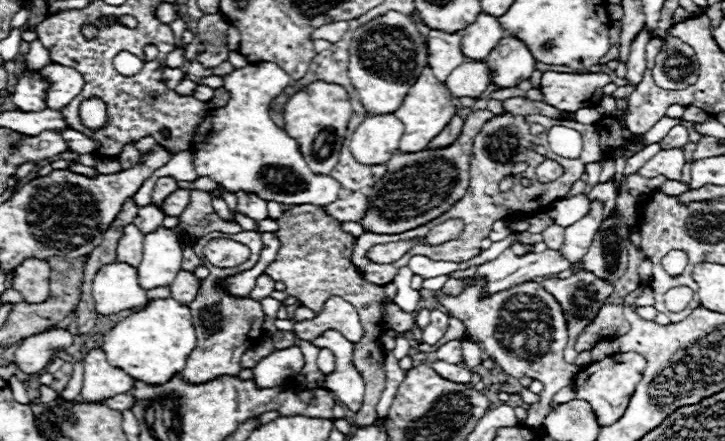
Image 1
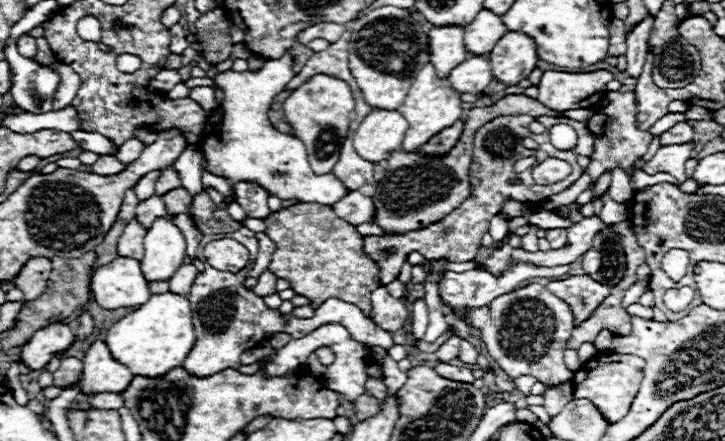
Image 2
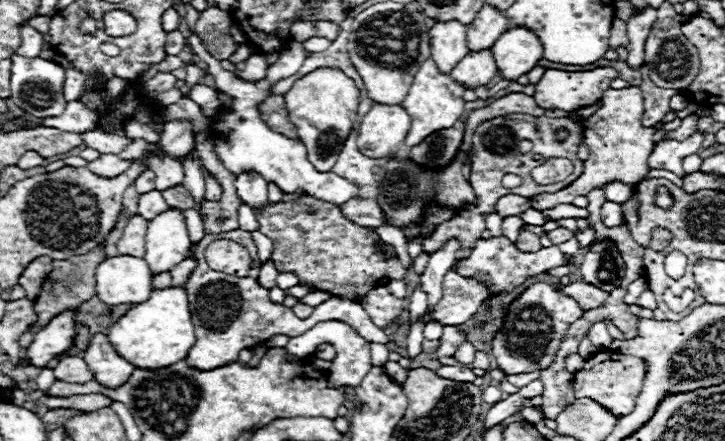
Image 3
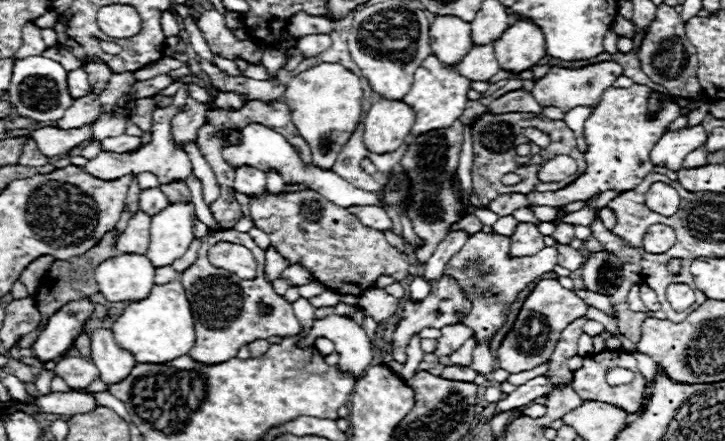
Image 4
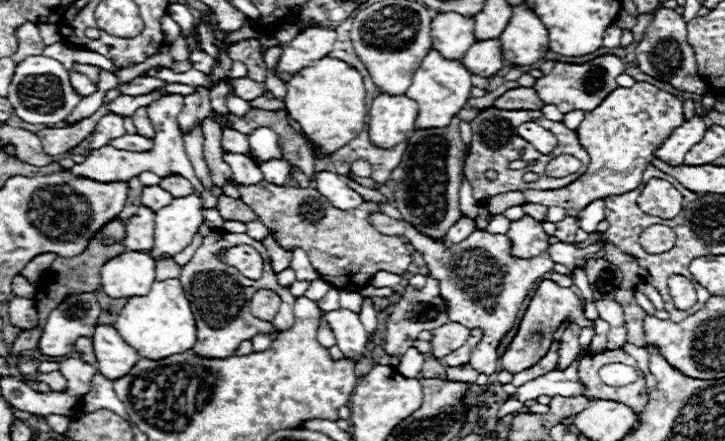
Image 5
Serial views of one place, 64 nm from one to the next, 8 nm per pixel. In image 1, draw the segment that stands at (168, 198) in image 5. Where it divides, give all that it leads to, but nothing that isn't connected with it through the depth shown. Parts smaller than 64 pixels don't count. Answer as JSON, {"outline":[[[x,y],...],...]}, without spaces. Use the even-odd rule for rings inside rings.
{"outline":[[[148,204],[138,208],[138,216],[134,218],[134,224],[140,226],[140,230],[144,230],[144,234],[156,230],[156,226],[160,226],[164,220],[164,212],[162,208],[158,208],[156,204]]]}

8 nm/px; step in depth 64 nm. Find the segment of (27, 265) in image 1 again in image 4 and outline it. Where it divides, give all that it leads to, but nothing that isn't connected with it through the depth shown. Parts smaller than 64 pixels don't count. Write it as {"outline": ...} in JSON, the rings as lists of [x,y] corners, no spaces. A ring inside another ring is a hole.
{"outline":[[[48,254],[48,256],[40,256],[36,258],[36,262],[30,262],[24,270],[24,274],[20,274],[20,280],[26,284],[28,292],[34,294],[36,292],[36,286],[40,284],[40,278],[50,270],[54,258]]]}

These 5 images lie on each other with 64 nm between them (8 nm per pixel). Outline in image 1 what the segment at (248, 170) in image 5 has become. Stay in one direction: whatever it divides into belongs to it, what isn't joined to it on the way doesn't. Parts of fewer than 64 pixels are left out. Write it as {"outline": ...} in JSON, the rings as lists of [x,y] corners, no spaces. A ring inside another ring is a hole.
{"outline":[[[236,192],[238,196],[238,210],[242,214],[246,214],[252,220],[264,220],[268,218],[268,210],[266,210],[266,202],[258,196],[258,194],[246,194],[246,192]]]}

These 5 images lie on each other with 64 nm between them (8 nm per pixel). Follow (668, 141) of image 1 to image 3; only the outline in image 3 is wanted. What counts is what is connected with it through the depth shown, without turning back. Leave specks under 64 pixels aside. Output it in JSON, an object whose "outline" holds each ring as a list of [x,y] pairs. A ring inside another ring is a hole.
{"outline":[[[690,114],[690,116],[686,116],[686,118],[682,120],[682,126],[680,126],[680,128],[676,128],[674,132],[668,132],[666,136],[668,136],[668,138],[686,138],[688,134],[692,134],[692,132],[696,130],[698,120],[700,120],[698,114]]]}

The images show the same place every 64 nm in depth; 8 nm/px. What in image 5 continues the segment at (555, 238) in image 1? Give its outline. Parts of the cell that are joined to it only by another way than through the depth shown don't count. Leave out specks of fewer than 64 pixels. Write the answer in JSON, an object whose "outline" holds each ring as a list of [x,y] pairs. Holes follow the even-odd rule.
{"outline":[[[636,82],[630,88],[616,88],[616,90],[612,90],[612,94],[608,94],[608,98],[604,98],[604,102],[600,102],[600,106],[586,112],[582,124],[578,126],[580,144],[586,148],[586,152],[590,156],[588,170],[578,180],[574,180],[572,184],[558,188],[558,190],[524,190],[522,192],[524,200],[534,202],[534,204],[542,204],[542,206],[564,208],[566,218],[562,222],[556,222],[558,230],[556,230],[554,236],[560,242],[574,242],[574,234],[580,228],[578,212],[584,210],[594,200],[608,198],[608,196],[614,196],[614,194],[626,194],[626,192],[638,188],[640,182],[642,182],[642,172],[654,160],[654,152],[664,144],[664,140],[672,134],[672,130],[682,126],[682,124],[684,124],[684,100],[682,100],[680,94],[670,94],[668,90],[662,90],[662,88],[652,86],[648,82]]]}

